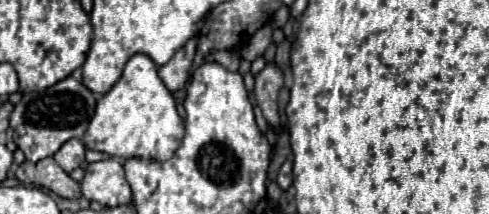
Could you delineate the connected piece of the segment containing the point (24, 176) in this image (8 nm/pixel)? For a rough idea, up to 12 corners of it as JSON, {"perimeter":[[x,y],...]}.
{"perimeter":[[54,158],[26,160],[16,171],[20,185],[48,188],[62,198],[78,198],[80,184]]}

